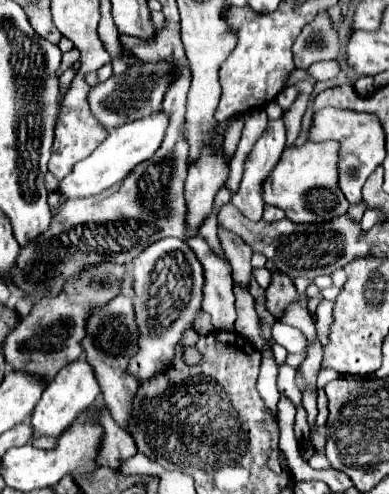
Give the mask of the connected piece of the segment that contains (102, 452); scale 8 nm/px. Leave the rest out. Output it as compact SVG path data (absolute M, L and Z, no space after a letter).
M106 406L100 408L100 414L96 420L104 428L104 436L100 440L100 448L98 448L98 456L96 456L96 464L118 470L124 460L128 460L130 456L136 454L136 444L134 444L130 432L114 422L114 418L110 416Z

